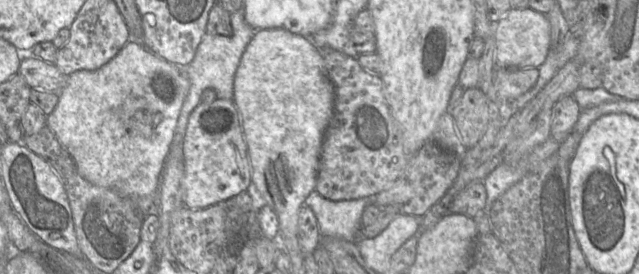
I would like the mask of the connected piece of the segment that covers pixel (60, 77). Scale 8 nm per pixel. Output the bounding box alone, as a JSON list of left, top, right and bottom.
[18,54,68,93]

